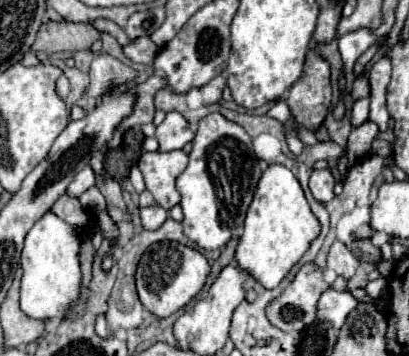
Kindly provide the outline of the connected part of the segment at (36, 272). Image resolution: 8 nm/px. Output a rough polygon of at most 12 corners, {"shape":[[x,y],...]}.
{"shape":[[52,211],[26,233],[20,307],[62,319],[80,293],[78,233]]}

